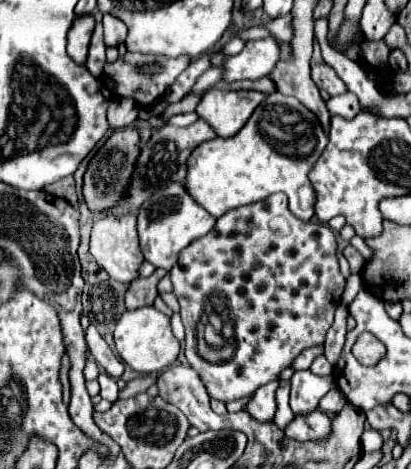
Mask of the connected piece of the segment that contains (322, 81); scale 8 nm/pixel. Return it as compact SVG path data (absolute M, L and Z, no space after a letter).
M327 63L313 65L313 81L317 83L317 87L325 89L329 95L341 95L347 91L347 85L339 79L335 69L329 67Z

